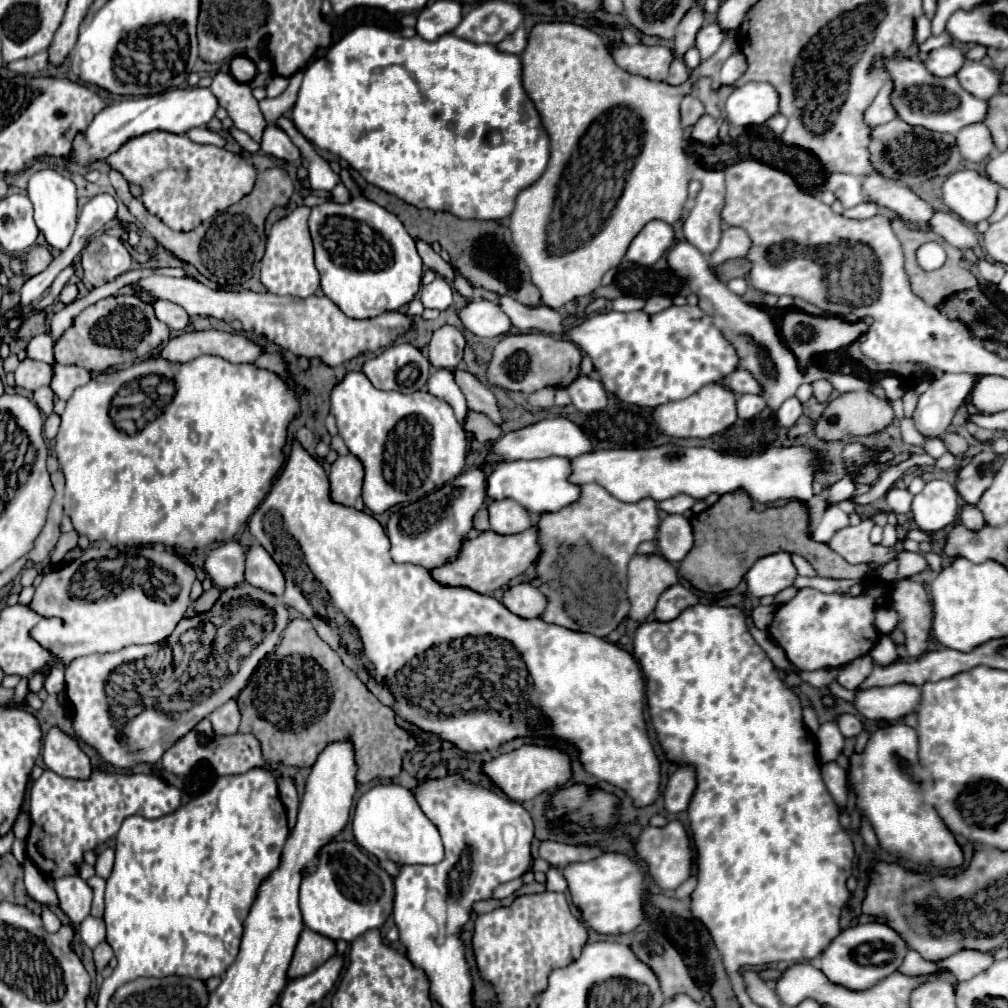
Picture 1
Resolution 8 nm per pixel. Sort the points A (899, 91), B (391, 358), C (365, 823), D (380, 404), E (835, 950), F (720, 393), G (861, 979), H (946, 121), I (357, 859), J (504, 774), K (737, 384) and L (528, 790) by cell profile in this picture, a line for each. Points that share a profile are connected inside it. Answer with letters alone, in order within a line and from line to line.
A H
B
C
D
E G
F
I
J L
K

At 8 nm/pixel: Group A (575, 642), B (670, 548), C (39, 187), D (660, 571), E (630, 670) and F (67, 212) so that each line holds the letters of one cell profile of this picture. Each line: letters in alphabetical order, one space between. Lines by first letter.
A E
B
C F
D

